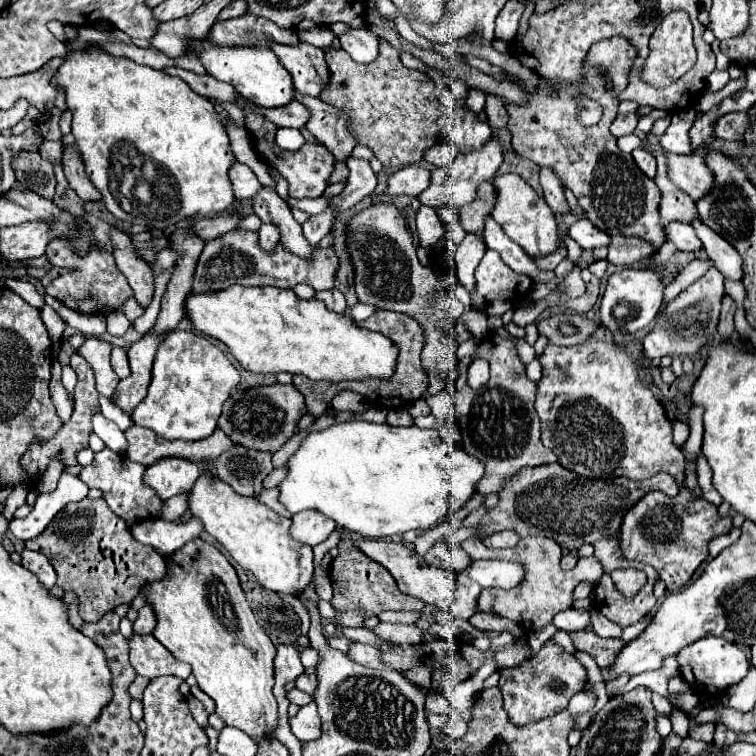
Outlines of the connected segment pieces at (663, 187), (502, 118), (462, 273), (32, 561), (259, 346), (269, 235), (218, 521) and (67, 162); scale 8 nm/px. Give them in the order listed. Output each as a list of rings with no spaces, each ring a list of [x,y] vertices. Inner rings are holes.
[[[647,134],[647,140],[653,148],[653,156],[657,158],[657,176],[655,176],[655,184],[659,186],[661,194],[663,194],[663,200],[661,200],[661,228],[667,236],[667,222],[673,222],[673,220],[679,220],[679,222],[689,222],[691,224],[691,218],[695,218],[695,202],[685,194],[681,192],[679,188],[675,188],[671,184],[671,180],[667,178],[667,160],[663,156],[663,148],[659,146],[659,140],[651,134]]]
[[[487,94],[487,122],[491,128],[503,128],[507,124],[507,106],[503,106],[501,96]]]
[[[467,234],[463,238],[463,242],[459,244],[459,250],[455,254],[457,260],[457,276],[463,284],[463,288],[473,296],[475,292],[475,282],[473,282],[473,270],[477,268],[477,264],[481,262],[483,254],[485,254],[485,244],[477,234]]]
[[[23,550],[21,556],[23,556],[23,558],[21,558],[21,564],[23,564],[29,572],[33,572],[45,588],[53,588],[53,586],[55,586],[57,574],[55,574],[51,562],[49,562],[43,554],[31,552],[31,550]]]
[[[229,286],[211,294],[189,294],[185,316],[197,332],[221,340],[245,370],[257,374],[289,372],[331,382],[389,378],[397,360],[397,348],[389,338],[361,330],[351,316],[335,314],[315,298],[301,300],[293,290]]]
[[[263,224],[259,228],[259,244],[263,246],[263,250],[271,252],[277,242],[279,242],[279,230],[277,230],[277,226],[275,224]]]
[[[203,472],[193,490],[187,496],[187,506],[191,514],[203,522],[203,528],[223,544],[223,548],[233,556],[233,560],[249,570],[257,582],[273,592],[295,594],[305,590],[313,576],[313,548],[303,546],[303,542],[295,542],[291,538],[291,520],[277,516],[271,508],[257,502],[255,498],[247,498],[235,494],[227,482],[211,472]]]
[[[63,146],[63,158],[61,158],[61,166],[65,172],[65,178],[69,180],[71,188],[77,192],[77,196],[81,200],[99,200],[99,192],[95,190],[95,186],[91,184],[91,180],[85,174],[85,166],[83,160],[79,156],[79,152],[73,146]]]

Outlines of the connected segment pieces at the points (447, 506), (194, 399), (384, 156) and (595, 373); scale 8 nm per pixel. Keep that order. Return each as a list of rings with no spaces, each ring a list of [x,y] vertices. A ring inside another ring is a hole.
[[[343,422],[343,424],[335,424],[331,428],[325,428],[321,432],[313,432],[307,436],[307,440],[301,444],[301,448],[289,458],[289,472],[285,476],[285,480],[279,484],[281,488],[281,504],[285,504],[285,508],[291,514],[297,514],[299,510],[307,510],[307,508],[317,508],[323,514],[327,514],[331,520],[337,522],[337,526],[347,528],[351,532],[357,532],[365,538],[387,538],[387,536],[395,536],[395,534],[405,534],[407,530],[421,530],[427,532],[433,526],[437,526],[441,520],[445,520],[449,516],[449,512],[453,512],[455,508],[463,508],[471,496],[477,492],[477,484],[485,474],[485,466],[483,462],[479,462],[475,456],[467,454],[463,448],[457,448],[453,444],[447,444],[441,436],[439,430],[429,428],[429,430],[421,430],[417,426],[407,426],[407,428],[391,428],[389,424],[373,424],[373,422]]]
[[[171,330],[159,342],[149,392],[133,410],[135,424],[151,428],[165,440],[203,440],[217,428],[223,402],[239,384],[241,374],[227,354],[205,336]]]
[[[381,42],[381,54],[371,64],[359,64],[345,50],[335,48],[325,52],[325,60],[331,78],[319,98],[351,118],[351,134],[359,138],[359,144],[369,146],[385,168],[421,162],[423,150],[437,144],[441,132],[439,118],[445,114],[445,106],[437,100],[435,84],[429,76],[405,68],[399,52],[389,42]]]
[[[595,338],[569,348],[549,344],[539,358],[543,366],[543,378],[537,384],[535,398],[535,410],[541,418],[541,440],[559,456],[561,466],[585,478],[625,476],[629,480],[647,480],[659,472],[667,472],[681,486],[685,458],[681,450],[673,446],[671,422],[663,404],[649,390],[651,374],[635,364],[639,356],[643,356],[639,344],[621,348]]]

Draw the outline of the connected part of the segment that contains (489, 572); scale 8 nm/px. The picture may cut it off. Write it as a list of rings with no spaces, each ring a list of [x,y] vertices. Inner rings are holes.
[[[477,560],[467,568],[469,578],[481,584],[481,588],[515,588],[525,578],[523,564],[505,560]]]

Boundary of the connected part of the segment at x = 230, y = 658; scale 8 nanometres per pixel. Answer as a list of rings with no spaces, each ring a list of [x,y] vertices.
[[[201,538],[189,540],[183,548],[167,556],[167,576],[141,586],[145,602],[153,606],[157,626],[153,636],[167,646],[167,650],[181,662],[191,664],[193,676],[199,688],[215,700],[215,712],[227,726],[239,728],[249,736],[263,736],[277,728],[277,702],[273,696],[273,658],[275,646],[263,628],[257,624],[245,594],[239,586],[239,578],[229,560],[209,542]]]

